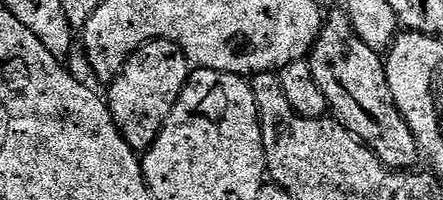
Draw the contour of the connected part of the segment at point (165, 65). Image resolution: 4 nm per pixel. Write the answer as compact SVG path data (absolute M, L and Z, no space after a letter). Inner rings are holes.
M152 40L129 58L120 75L111 81L106 99L122 138L131 148L147 150L160 137L189 75L190 61L172 40Z

